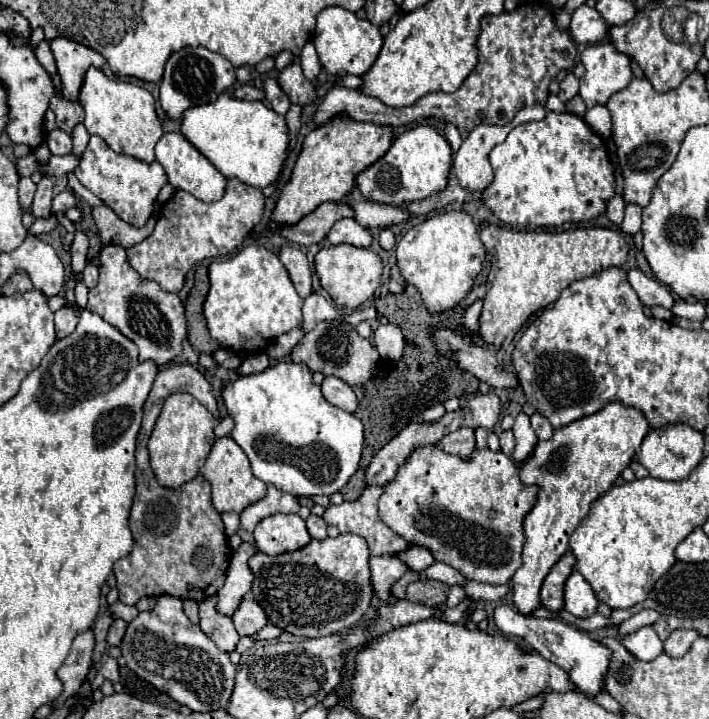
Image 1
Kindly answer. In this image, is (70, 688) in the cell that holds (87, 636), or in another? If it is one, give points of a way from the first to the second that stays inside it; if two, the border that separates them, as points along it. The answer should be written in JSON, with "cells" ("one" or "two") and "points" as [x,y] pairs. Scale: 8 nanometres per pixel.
{"cells":"one","points":[[82,669]]}

